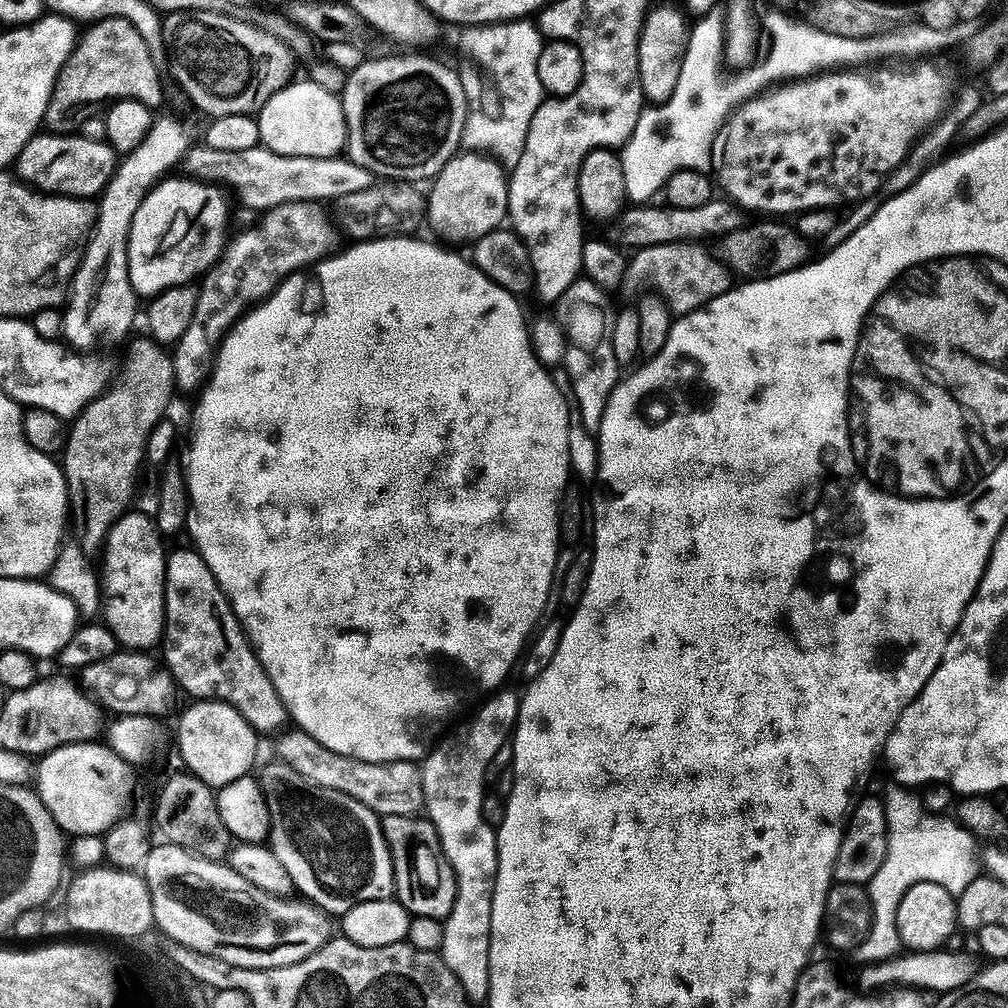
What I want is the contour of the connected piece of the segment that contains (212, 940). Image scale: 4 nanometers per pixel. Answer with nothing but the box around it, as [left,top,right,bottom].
[142,842,334,968]

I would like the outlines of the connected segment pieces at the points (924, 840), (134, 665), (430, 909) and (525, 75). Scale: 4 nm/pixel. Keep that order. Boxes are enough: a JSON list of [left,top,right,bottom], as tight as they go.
[[858,783,982,962],[78,650,176,718],[380,814,456,922],[460,19,546,170]]

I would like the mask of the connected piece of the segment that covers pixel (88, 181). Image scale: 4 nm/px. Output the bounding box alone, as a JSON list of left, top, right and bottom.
[14,134,117,198]

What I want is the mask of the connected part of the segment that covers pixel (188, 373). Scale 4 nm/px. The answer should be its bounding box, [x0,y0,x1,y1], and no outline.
[170,200,342,393]

